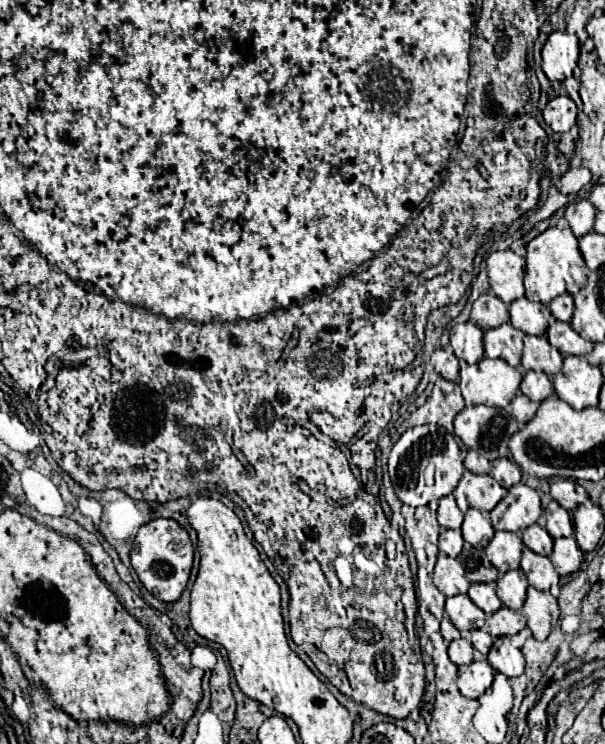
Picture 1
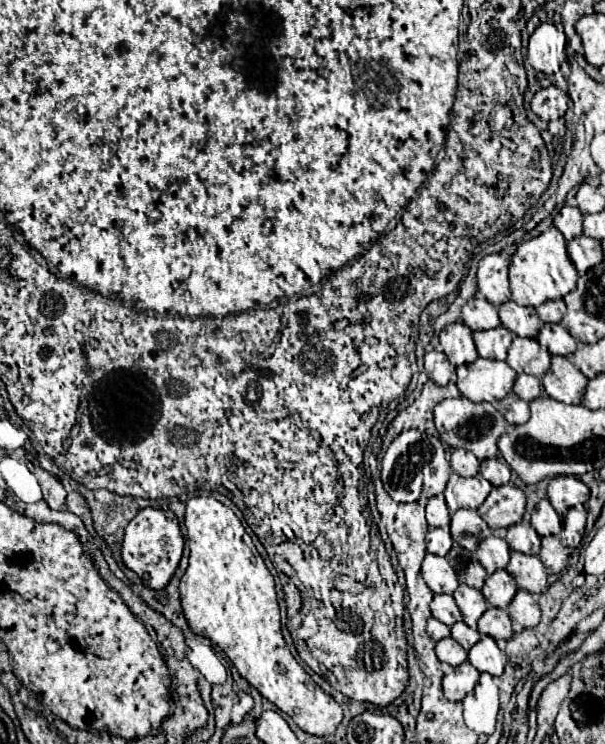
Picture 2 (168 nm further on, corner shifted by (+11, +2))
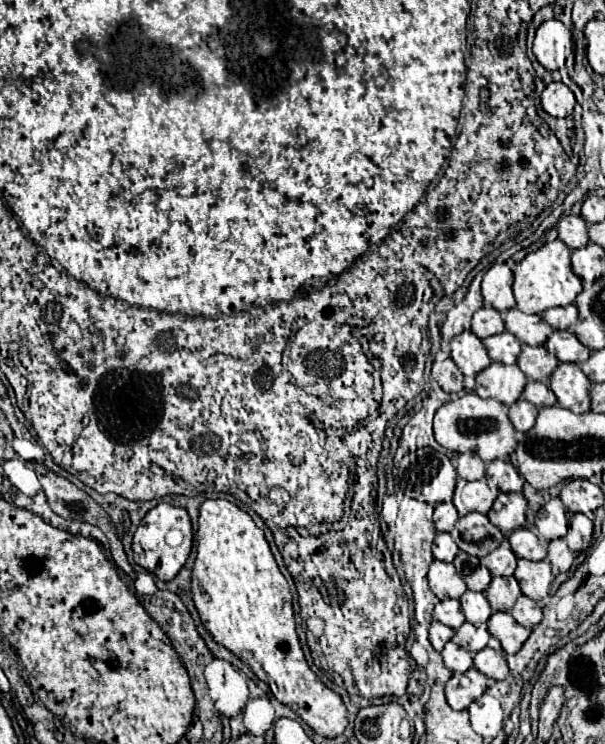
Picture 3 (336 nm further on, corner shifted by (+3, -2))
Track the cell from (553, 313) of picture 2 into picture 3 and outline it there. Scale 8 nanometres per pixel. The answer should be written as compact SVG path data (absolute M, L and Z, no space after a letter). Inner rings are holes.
M565 305L565 307L547 309L547 311L543 311L543 319L553 329L569 329L571 325L577 323L577 307L575 305Z

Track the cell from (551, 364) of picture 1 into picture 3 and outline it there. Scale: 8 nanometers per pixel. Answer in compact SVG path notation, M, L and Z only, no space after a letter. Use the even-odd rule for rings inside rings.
M523 345L517 365L527 375L527 379L547 381L551 377L551 373L555 371L555 367L559 365L559 361L557 361L557 357L549 355L545 347Z

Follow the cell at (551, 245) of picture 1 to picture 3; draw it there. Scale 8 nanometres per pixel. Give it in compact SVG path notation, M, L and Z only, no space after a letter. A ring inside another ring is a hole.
M555 239L553 243L543 245L541 249L529 253L521 263L515 265L515 283L513 293L517 301L517 309L523 313L543 313L551 307L565 307L575 303L575 297L581 293L581 279L571 269L571 251L561 241Z

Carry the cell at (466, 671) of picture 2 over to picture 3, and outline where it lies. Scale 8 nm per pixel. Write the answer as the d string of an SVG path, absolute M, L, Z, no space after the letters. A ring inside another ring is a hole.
M475 667L467 669L465 673L453 673L451 679L445 683L445 697L451 709L463 711L475 699L479 699L487 689L487 677L479 673Z

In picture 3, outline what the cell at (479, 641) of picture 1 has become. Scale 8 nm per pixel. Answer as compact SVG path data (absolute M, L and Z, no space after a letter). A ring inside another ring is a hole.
M463 623L453 635L453 641L463 649L469 649L471 653L485 649L489 639L491 639L491 633L487 631L487 627L475 627L471 623Z

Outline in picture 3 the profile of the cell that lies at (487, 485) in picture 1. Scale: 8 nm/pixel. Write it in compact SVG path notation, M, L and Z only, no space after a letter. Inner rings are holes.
M457 479L453 503L455 503L459 515L463 517L463 515L473 513L473 511L489 513L495 497L497 497L497 493L493 493L489 489L489 485L487 485L485 479L479 479L479 481Z

